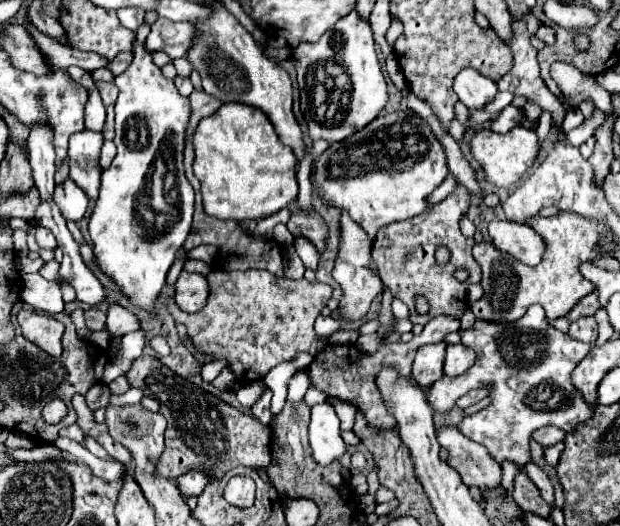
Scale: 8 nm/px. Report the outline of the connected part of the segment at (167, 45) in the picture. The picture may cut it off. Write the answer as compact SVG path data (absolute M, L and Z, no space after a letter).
M158 17L152 23L146 47L148 51L166 51L170 59L178 59L190 51L196 33L198 31L192 23L174 23Z

